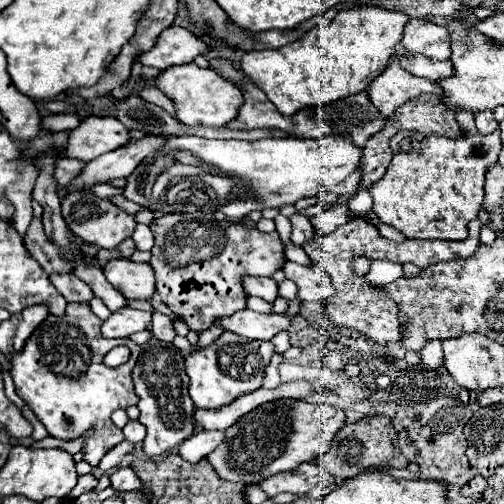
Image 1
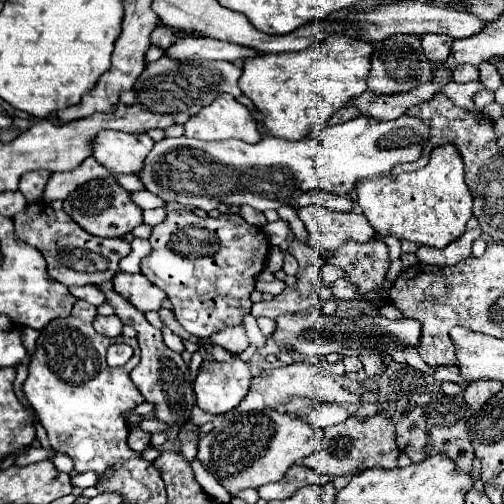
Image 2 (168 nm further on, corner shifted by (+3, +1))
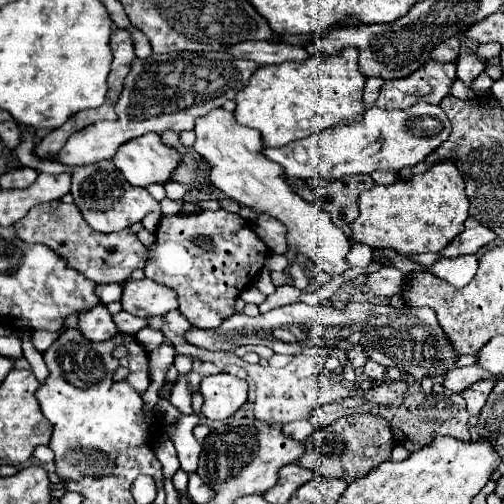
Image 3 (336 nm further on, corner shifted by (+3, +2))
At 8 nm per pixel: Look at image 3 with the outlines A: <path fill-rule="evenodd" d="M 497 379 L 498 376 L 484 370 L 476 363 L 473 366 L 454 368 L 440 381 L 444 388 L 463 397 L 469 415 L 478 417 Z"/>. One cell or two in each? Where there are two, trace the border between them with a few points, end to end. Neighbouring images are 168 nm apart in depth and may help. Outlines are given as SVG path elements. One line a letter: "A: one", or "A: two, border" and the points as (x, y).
A: two, border (494, 381), (488, 378), (478, 379), (459, 393)

